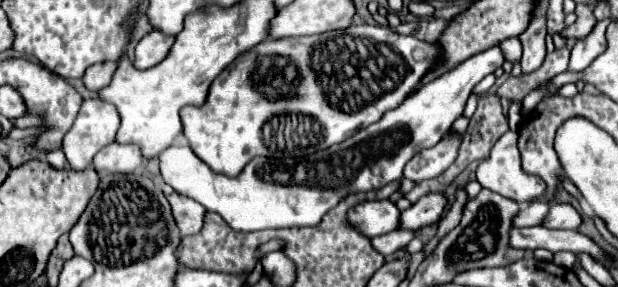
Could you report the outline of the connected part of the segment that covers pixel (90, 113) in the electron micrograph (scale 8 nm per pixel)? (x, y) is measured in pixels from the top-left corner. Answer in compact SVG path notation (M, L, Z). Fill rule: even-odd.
M84 100L74 126L66 132L62 150L72 170L86 170L94 154L112 144L120 126L116 108L104 100Z

